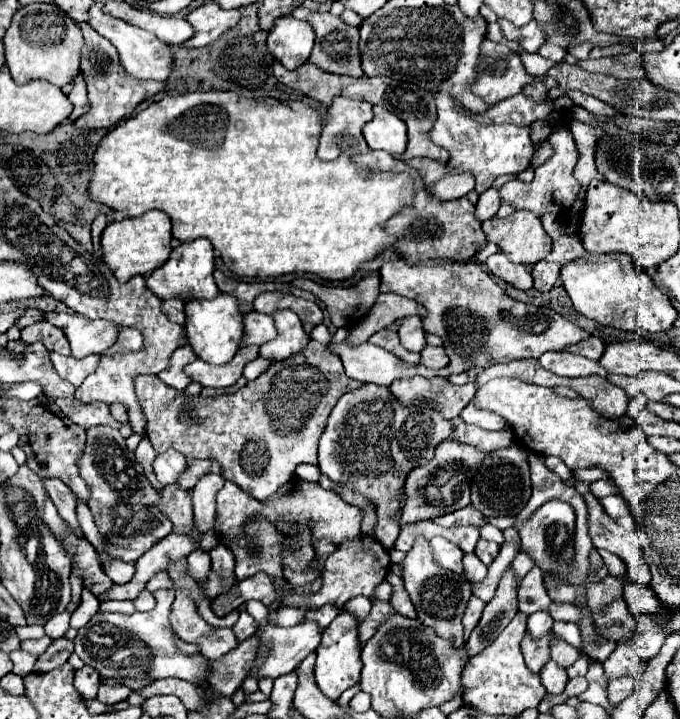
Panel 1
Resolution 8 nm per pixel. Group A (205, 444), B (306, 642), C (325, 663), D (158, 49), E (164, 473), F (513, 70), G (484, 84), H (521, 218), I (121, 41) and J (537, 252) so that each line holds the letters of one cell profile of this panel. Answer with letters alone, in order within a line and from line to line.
A
B
C
D I
E
F G
H J

